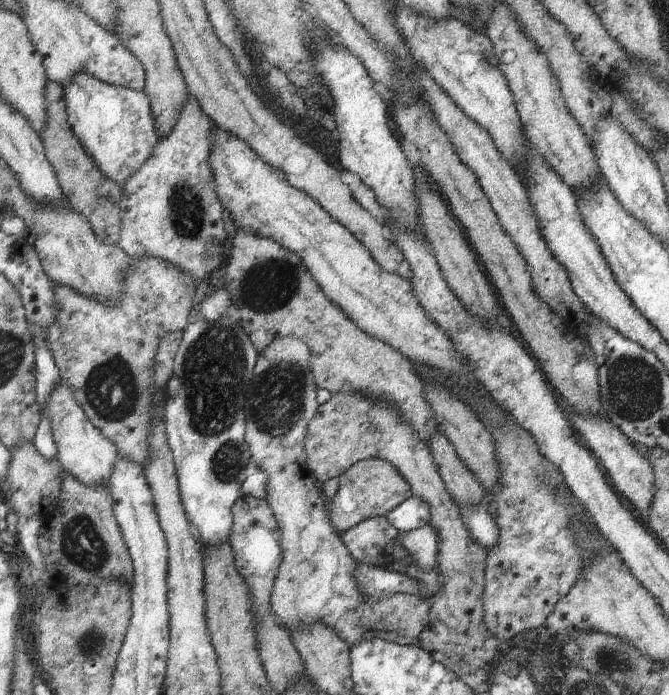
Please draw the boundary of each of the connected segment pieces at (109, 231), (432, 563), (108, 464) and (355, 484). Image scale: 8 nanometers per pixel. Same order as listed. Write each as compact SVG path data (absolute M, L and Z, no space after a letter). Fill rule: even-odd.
M49 81L43 92L47 100L47 117L45 129L41 132L46 158L53 166L56 178L60 183L62 194L70 208L81 214L91 224L96 238L106 245L118 245L121 237L121 189L118 183L106 178L81 142L72 132L67 119L65 88L58 83Z
M424 524L418 530L398 531L397 543L405 549L407 556L421 571L435 571L439 538L437 530Z
M60 382L50 395L49 405L41 410L51 422L53 439L57 446L57 458L64 470L72 474L80 483L89 487L108 488L111 472L119 459L117 448L86 418L82 407L76 402L71 388Z
M369 458L355 462L339 476L339 489L334 500L328 501L331 525L338 535L358 523L374 517L385 517L394 507L413 495L404 477L384 459Z

